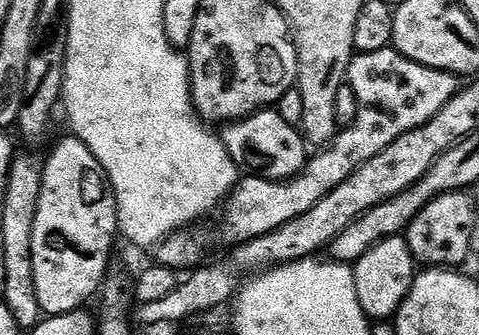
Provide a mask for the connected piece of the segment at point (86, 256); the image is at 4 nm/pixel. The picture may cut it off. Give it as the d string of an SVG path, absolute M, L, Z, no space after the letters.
M75 138L62 141L44 160L38 214L34 218L34 290L38 290L38 306L45 317L83 309L87 305L84 303L99 293L108 274L108 259L115 240L118 240L116 197L110 194L102 166L82 141Z

